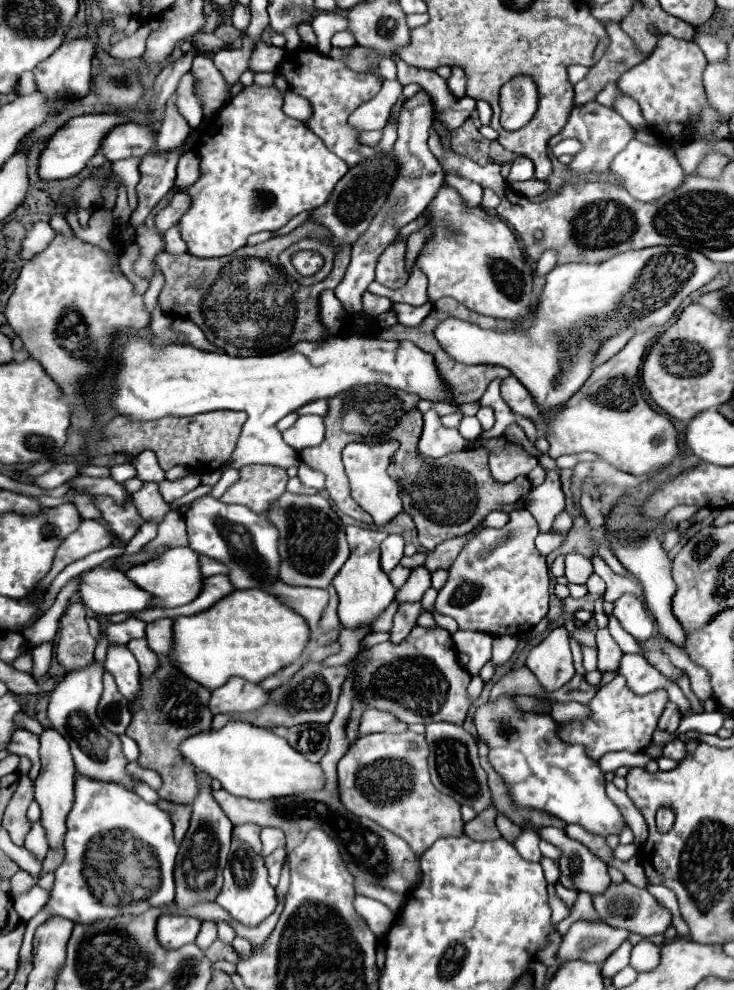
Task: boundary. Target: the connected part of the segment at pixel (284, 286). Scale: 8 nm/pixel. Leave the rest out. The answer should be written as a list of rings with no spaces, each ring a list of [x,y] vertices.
[[[306,221],[284,237],[272,237],[270,241],[254,247],[244,245],[240,251],[220,259],[196,259],[188,253],[172,255],[162,251],[156,257],[156,263],[166,277],[166,285],[158,297],[162,309],[172,317],[192,319],[206,337],[228,355],[262,355],[282,351],[298,341],[322,341],[322,333],[326,333],[326,329],[318,317],[318,297],[324,289],[334,289],[338,285],[338,275],[346,273],[350,247],[346,245],[336,253],[332,273],[312,287],[298,285],[272,257],[278,257],[278,253],[294,241],[304,237],[326,239],[326,235],[330,233],[324,231],[324,227],[316,227],[316,223]]]

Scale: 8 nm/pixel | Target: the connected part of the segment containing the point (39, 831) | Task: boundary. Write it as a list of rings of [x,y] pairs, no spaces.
[[[34,823],[32,831],[28,833],[26,837],[26,849],[30,849],[38,859],[44,859],[46,857],[46,851],[48,851],[48,841],[46,841],[46,831],[42,827],[42,823]]]

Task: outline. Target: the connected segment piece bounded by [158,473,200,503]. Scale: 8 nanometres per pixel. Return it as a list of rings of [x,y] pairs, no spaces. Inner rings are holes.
[[[190,473],[188,477],[178,479],[178,481],[168,481],[168,479],[164,479],[162,483],[158,483],[158,489],[160,489],[162,499],[164,499],[166,503],[172,503],[172,501],[184,497],[188,491],[196,489],[198,485],[200,485],[200,477],[194,475],[194,473]]]

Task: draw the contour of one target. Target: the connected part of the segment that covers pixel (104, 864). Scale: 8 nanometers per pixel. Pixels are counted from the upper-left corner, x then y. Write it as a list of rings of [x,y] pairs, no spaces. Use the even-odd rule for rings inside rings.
[[[78,775],[74,811],[70,811],[66,817],[64,847],[66,847],[66,859],[56,869],[56,881],[54,881],[50,892],[50,898],[46,906],[27,922],[19,960],[32,959],[32,942],[35,931],[38,925],[44,923],[50,916],[60,915],[74,923],[92,923],[92,921],[104,919],[104,917],[140,915],[150,907],[166,907],[174,901],[172,873],[174,873],[178,845],[172,835],[170,813],[162,811],[158,805],[146,803],[142,797],[138,797],[134,791],[130,791],[122,785],[102,783],[102,781],[94,781],[90,777]],[[120,859],[122,859],[124,867],[118,869],[118,867],[114,867],[114,863]]]

